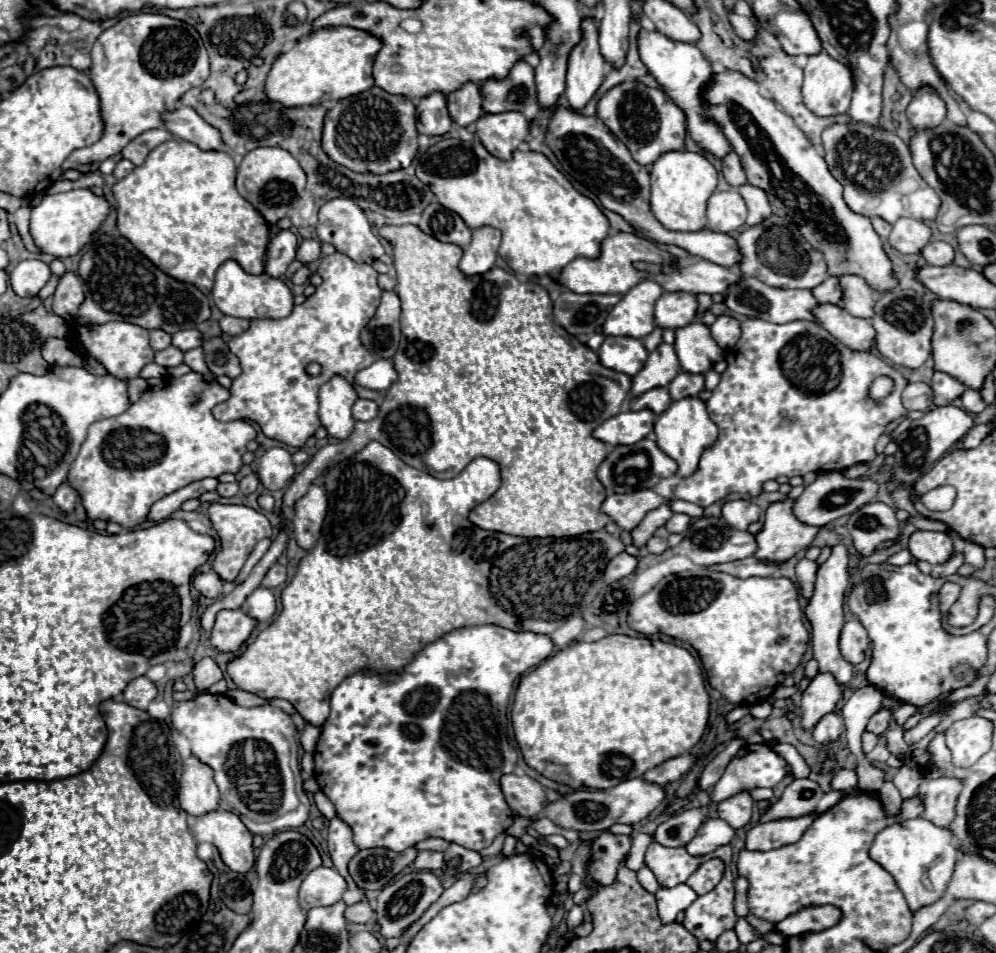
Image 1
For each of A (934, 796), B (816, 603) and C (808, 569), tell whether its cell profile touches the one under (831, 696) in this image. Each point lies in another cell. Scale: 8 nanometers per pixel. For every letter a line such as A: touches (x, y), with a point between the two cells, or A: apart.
A: apart
B: touches (833, 675)
C: apart

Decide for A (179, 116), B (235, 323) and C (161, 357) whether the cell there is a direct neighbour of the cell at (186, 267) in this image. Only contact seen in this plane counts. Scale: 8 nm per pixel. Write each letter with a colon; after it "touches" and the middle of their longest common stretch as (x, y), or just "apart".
A: touches (196, 145)
B: apart
C: apart

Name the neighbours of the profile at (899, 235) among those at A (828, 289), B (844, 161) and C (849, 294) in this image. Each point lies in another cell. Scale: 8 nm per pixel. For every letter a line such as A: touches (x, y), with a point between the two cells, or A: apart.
A: apart
B: touches (910, 218)
C: apart

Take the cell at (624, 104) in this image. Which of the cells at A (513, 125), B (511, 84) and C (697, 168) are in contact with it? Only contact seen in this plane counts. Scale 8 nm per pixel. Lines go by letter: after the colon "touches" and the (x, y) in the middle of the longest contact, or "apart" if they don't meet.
A: apart
B: apart
C: touches (665, 152)

